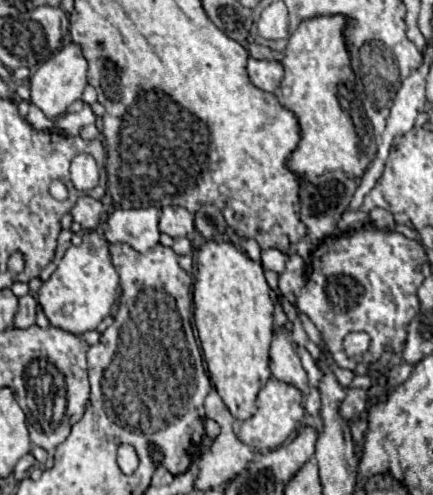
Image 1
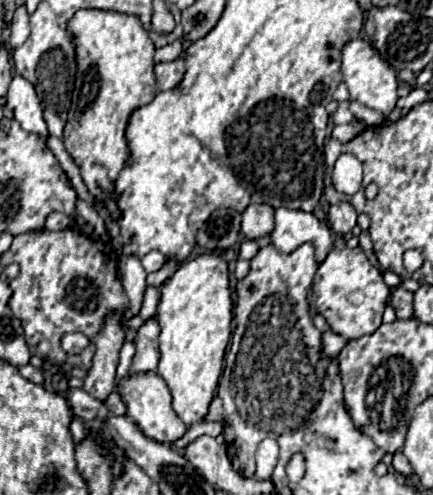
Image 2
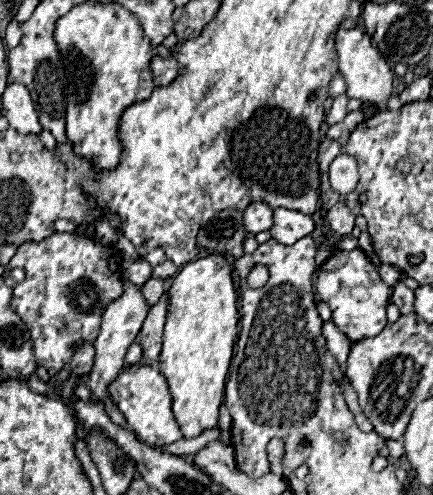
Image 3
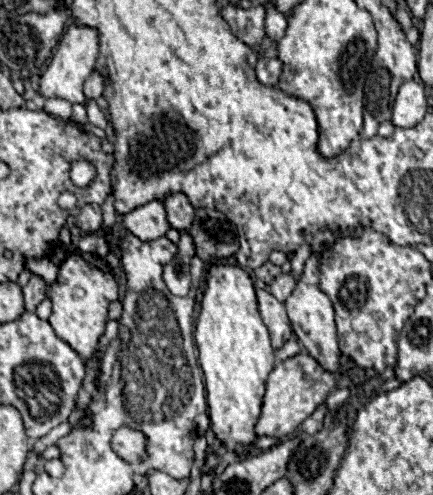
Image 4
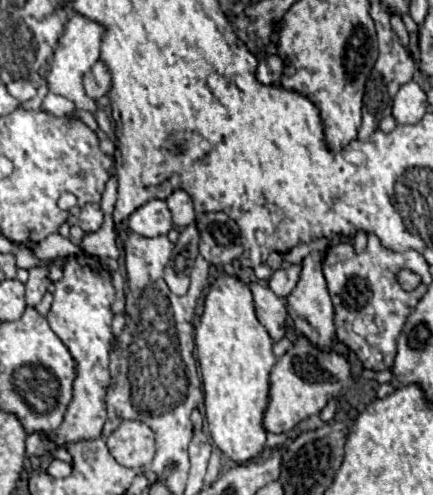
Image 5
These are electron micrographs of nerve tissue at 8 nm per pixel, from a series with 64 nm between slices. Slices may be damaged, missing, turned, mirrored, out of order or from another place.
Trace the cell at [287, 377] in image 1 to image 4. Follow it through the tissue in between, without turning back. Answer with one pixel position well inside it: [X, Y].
[273, 313]

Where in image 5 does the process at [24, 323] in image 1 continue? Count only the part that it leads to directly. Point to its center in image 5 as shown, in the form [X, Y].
[38, 283]

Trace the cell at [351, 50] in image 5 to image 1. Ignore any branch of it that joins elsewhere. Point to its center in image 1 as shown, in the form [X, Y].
[338, 145]

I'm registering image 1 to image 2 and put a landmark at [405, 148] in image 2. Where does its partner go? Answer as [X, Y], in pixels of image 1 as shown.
[23, 146]

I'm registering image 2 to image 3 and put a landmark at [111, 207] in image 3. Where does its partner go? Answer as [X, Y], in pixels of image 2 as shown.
[108, 205]

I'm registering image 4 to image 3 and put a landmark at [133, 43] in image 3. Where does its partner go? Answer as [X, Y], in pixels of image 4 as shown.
[297, 44]

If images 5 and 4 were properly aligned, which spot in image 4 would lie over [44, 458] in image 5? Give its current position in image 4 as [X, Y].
[44, 458]

